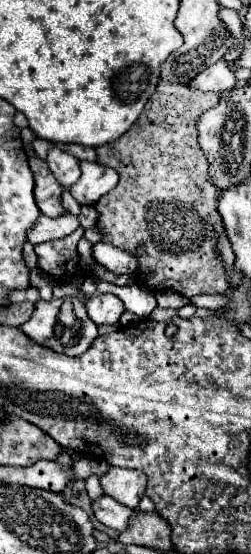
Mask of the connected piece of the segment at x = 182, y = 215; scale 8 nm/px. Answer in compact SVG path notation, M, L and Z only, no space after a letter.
M160 81L154 95L148 99L144 113L132 125L128 133L124 133L118 141L97 147L97 162L118 171L120 181L112 189L112 193L104 195L94 209L100 213L96 221L96 229L102 233L102 243L112 243L118 249L136 257L136 245L146 245L146 255L138 257L138 271L134 273L138 285L146 285L152 291L176 291L184 297L196 295L216 295L224 293L230 285L224 275L224 267L214 253L218 231L222 229L222 219L216 211L218 195L222 193L208 179L208 161L198 145L196 121L202 113L216 107L220 103L222 93L200 93L200 89L192 89L190 85L174 85L168 81Z

